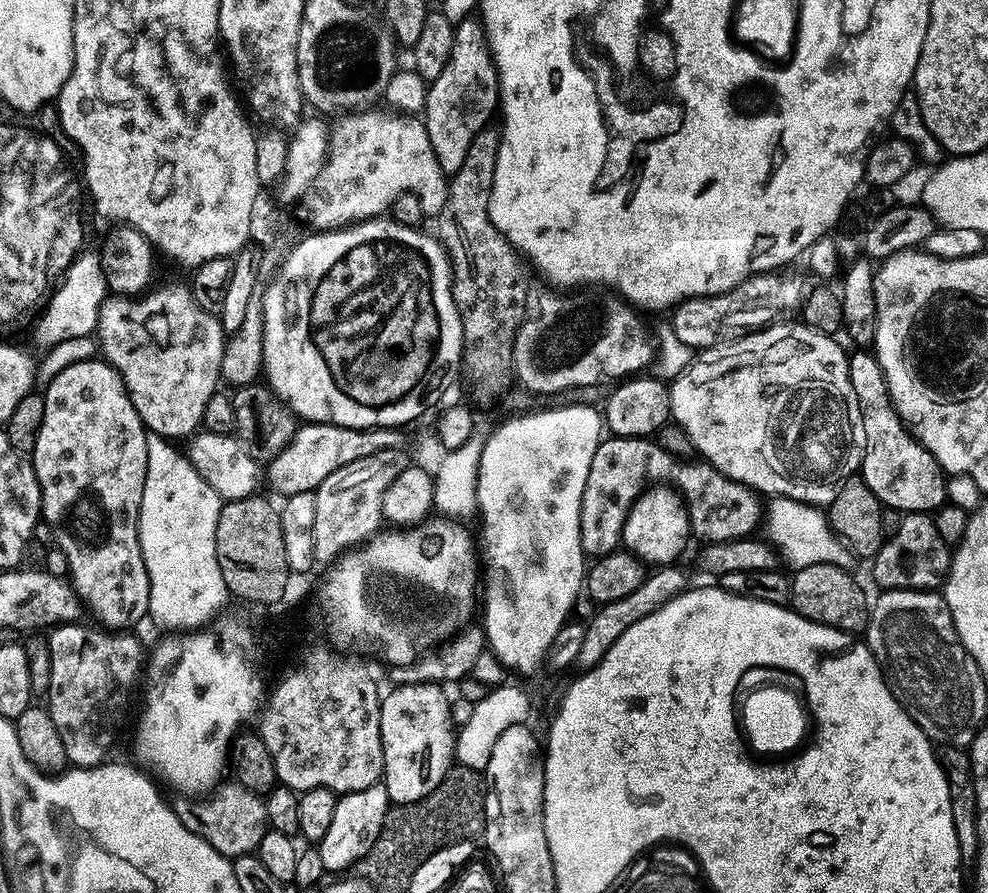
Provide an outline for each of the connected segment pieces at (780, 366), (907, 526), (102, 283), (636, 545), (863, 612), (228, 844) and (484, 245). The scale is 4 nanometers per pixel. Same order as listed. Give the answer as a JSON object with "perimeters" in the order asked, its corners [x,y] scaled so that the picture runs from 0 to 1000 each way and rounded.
{"perimeters":[[[[786,361],[748,378],[726,384],[724,390],[712,391],[706,401],[701,402],[695,417],[691,417],[689,421],[685,421],[683,426],[679,427],[676,437],[678,455],[680,456],[679,469],[694,484],[703,505],[709,511],[710,508],[713,510],[710,512],[716,518],[724,522],[728,529],[735,531],[735,535],[739,535],[748,542],[755,542],[762,551],[772,553],[777,558],[795,555],[813,564],[837,567],[844,562],[844,558],[854,539],[870,529],[870,520],[874,515],[874,505],[877,504],[877,482],[872,482],[872,464],[868,455],[868,446],[864,446],[864,432],[860,432],[859,395],[853,394],[842,382],[845,380],[839,373],[824,370],[813,361],[798,362]]],[[[921,573],[912,580],[909,598],[898,601],[887,623],[882,624],[883,645],[888,660],[925,658],[928,661],[947,661],[954,655],[964,632],[962,610],[946,592],[942,577],[934,573]]],[[[85,280],[78,286],[58,317],[56,327],[49,335],[49,344],[40,351],[35,359],[36,385],[40,392],[48,392],[59,387],[67,380],[93,376],[97,370],[97,362],[101,355],[101,344],[110,330],[109,317],[103,307],[100,281]]],[[[657,544],[636,572],[632,586],[630,609],[656,634],[680,634],[698,606],[696,567],[691,555],[680,544]]],[[[825,632],[815,636],[807,636],[801,642],[802,670],[800,680],[809,690],[847,703],[853,708],[870,710],[878,704],[881,689],[881,667],[870,660],[863,642],[856,636],[843,632]]],[[[238,876],[224,877],[213,890],[207,894],[182,894],[177,897],[176,904],[184,925],[200,938],[213,943],[221,956],[232,961],[240,959],[254,959],[265,938],[273,929],[271,913],[267,896],[260,888],[249,885]]],[[[498,141],[487,146],[476,159],[468,186],[456,194],[451,231],[447,231],[440,247],[443,268],[457,297],[457,333],[468,361],[468,426],[474,429],[474,439],[482,452],[508,447],[520,430],[518,398],[522,372],[536,349],[534,309],[526,301],[527,288],[496,249],[494,239],[494,213],[498,209],[505,162],[505,147]]]]}

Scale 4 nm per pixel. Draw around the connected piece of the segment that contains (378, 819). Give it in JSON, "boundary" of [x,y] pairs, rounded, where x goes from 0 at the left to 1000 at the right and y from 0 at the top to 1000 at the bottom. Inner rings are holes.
{"boundary":[[[388,877],[374,880],[370,885],[349,887],[341,895],[338,903],[338,917],[334,920],[334,929],[330,929],[330,938],[326,938],[322,943],[329,978],[347,978],[356,969],[361,968],[381,946],[394,904],[393,887]]]}

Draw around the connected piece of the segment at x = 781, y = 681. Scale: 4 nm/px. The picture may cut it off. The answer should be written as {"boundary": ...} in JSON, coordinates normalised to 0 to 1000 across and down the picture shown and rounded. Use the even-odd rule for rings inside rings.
{"boundary":[[[788,742],[760,744],[756,746],[755,759],[749,765],[745,781],[743,782],[743,817],[746,820],[749,838],[756,851],[767,853],[770,859],[783,859],[783,861],[789,857],[807,854],[810,845],[815,843],[818,834],[816,824],[814,829],[814,806],[816,811],[816,785],[814,782],[813,756],[811,753],[807,753],[806,748],[803,749],[798,747],[797,744]]]}

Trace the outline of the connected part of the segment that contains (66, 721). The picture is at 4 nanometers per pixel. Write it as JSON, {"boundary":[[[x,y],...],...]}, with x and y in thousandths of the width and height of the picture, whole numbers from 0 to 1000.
{"boundary":[[[81,697],[62,699],[48,709],[51,764],[47,794],[66,837],[69,856],[92,860],[106,850],[105,841],[117,824],[117,805],[138,759],[141,755],[143,758],[148,730],[142,727],[134,710],[118,710],[97,701],[84,703],[83,700]]]}

